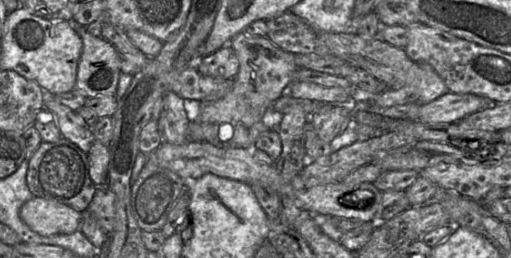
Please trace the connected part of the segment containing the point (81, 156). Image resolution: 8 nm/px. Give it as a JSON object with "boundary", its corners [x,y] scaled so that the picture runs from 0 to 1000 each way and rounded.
{"boundary":[[[133,539],[80,550],[57,624],[51,705],[68,764],[96,767],[162,822],[172,806],[192,725],[174,678],[170,593]]]}

